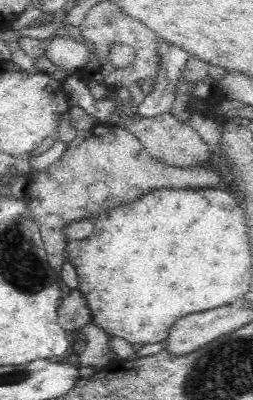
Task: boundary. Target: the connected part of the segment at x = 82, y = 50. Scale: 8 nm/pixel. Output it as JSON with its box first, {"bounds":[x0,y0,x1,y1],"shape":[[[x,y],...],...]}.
{"bounds":[45,35,89,75],"shape":[[[53,35],[50,43],[45,45],[45,55],[56,65],[65,69],[68,75],[78,71],[88,63],[89,49],[83,41],[76,41],[70,36]]]}

